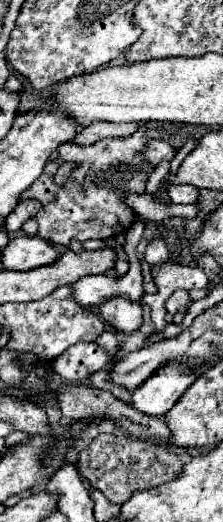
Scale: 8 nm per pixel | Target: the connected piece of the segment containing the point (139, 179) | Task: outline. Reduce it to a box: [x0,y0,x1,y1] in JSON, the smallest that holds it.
[22,130,166,246]

